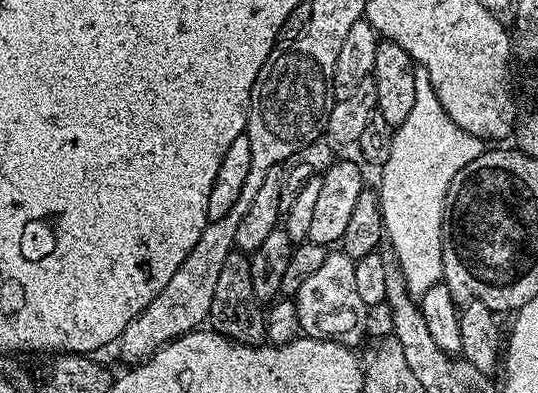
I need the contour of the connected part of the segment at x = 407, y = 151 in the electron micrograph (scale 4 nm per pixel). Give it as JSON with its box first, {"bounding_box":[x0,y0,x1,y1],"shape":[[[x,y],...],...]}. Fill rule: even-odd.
{"bounding_box":[379,67,484,260],"shape":[[[416,67],[414,103],[409,118],[394,129],[389,158],[381,166],[379,209],[383,215],[383,230],[399,260],[435,260],[443,258],[443,211],[445,198],[453,178],[473,158],[484,151],[484,141],[469,135],[449,114],[429,82],[425,69]]]}

